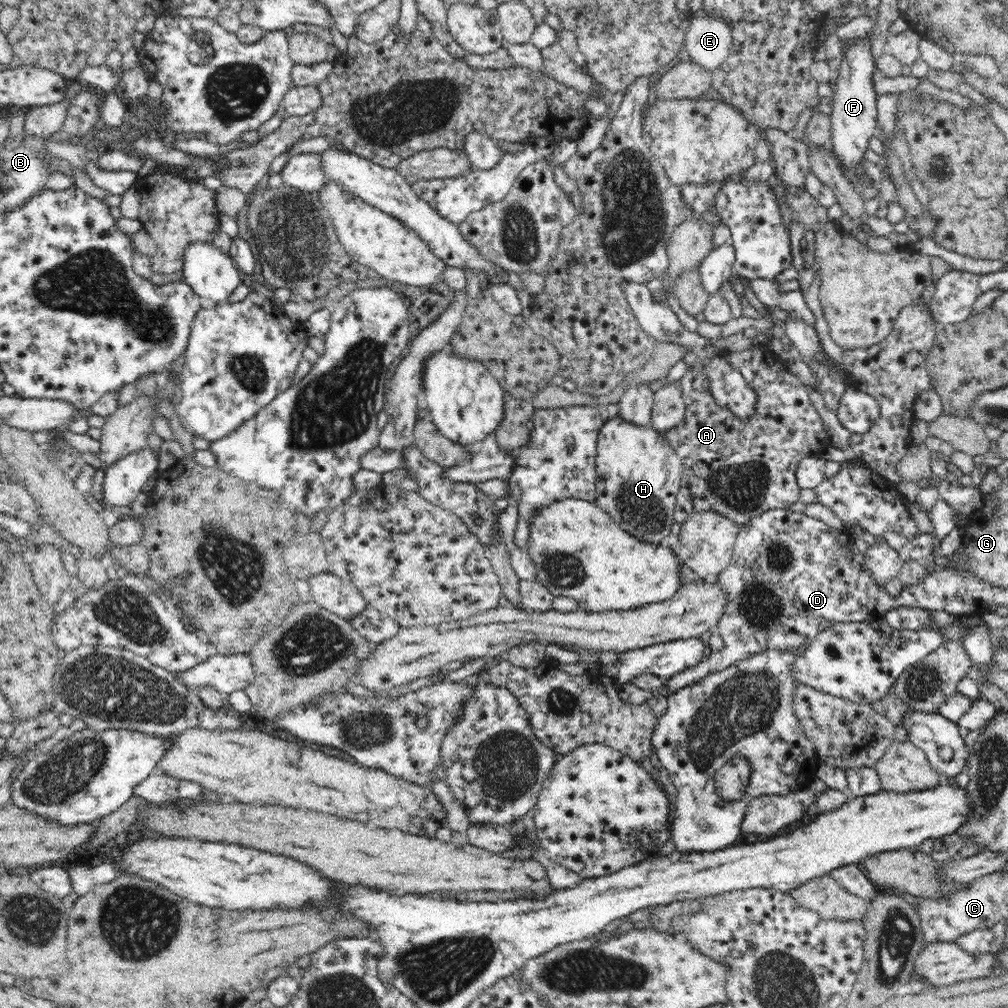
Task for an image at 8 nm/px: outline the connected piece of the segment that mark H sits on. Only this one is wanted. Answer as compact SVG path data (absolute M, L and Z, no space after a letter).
M620 417L610 418L598 436L595 468L598 477L596 504L615 520L621 530L631 536L644 542L665 543L675 522L673 514L681 485L683 463L663 434L651 426L635 426Z

